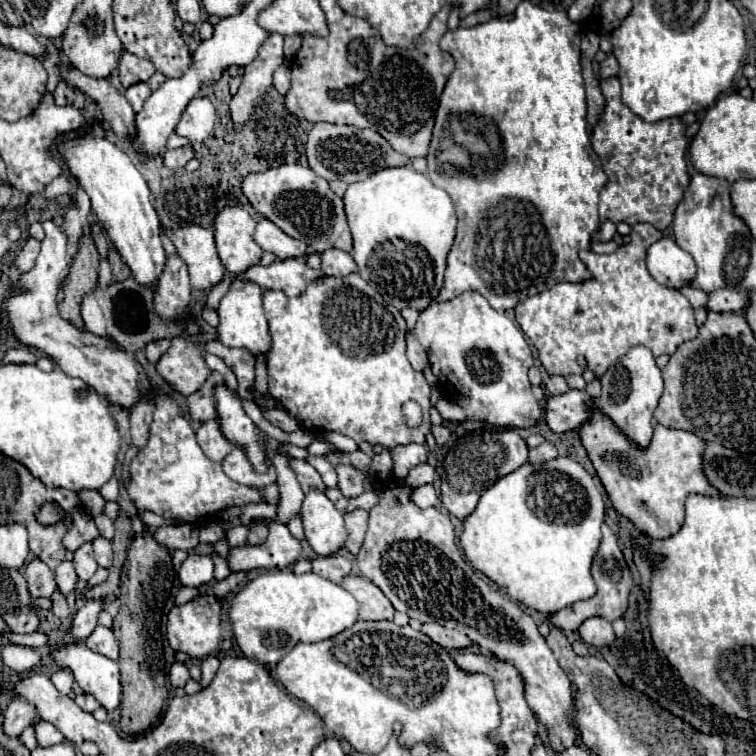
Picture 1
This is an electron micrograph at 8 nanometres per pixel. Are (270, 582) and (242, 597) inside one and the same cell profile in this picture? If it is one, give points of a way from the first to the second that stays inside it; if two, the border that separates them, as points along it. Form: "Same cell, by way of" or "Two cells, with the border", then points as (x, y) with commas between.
Same cell, by way of (251, 591)

